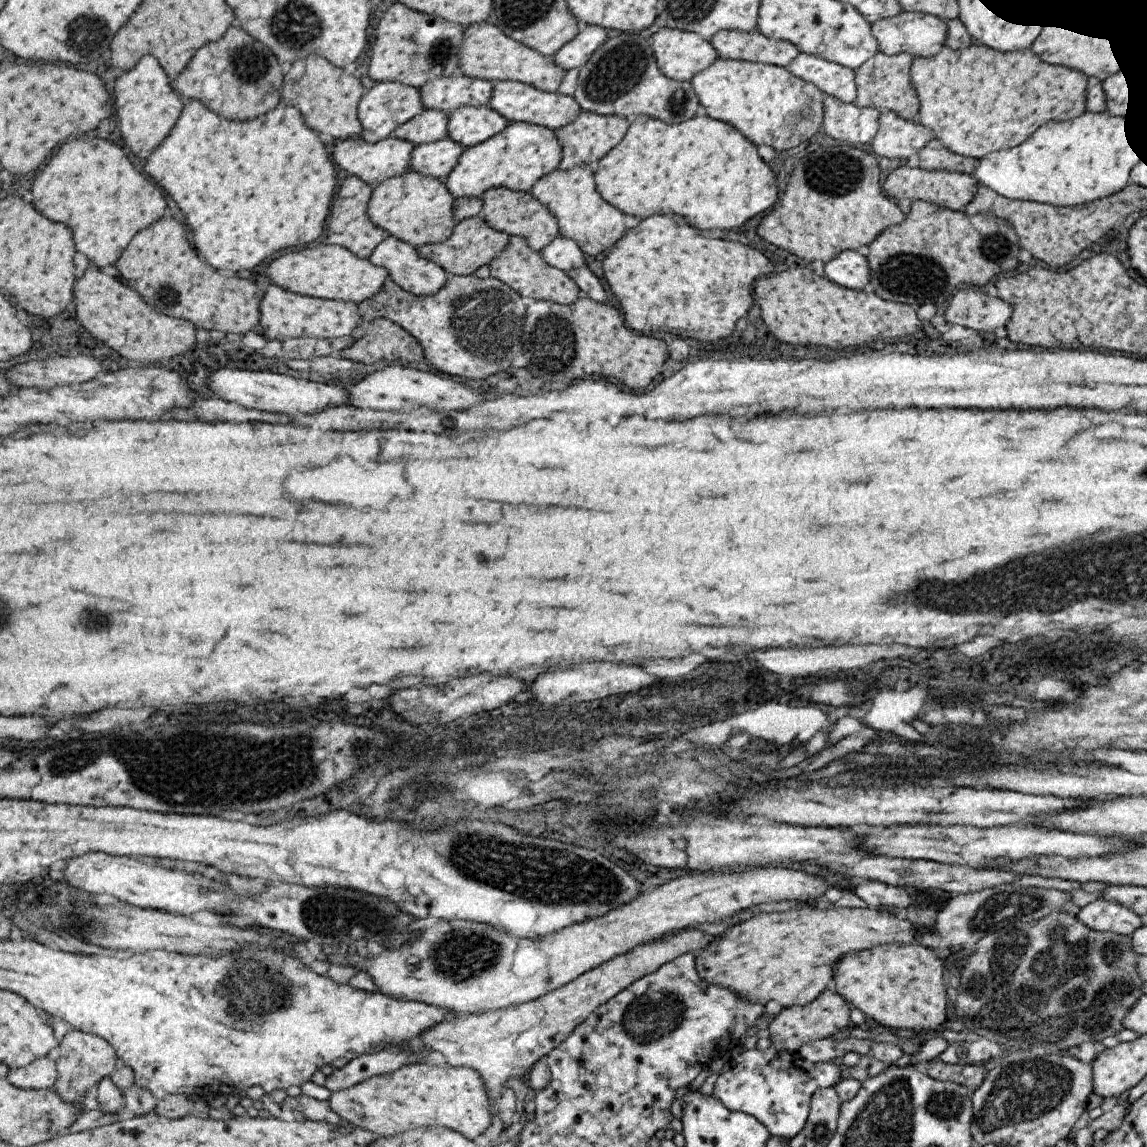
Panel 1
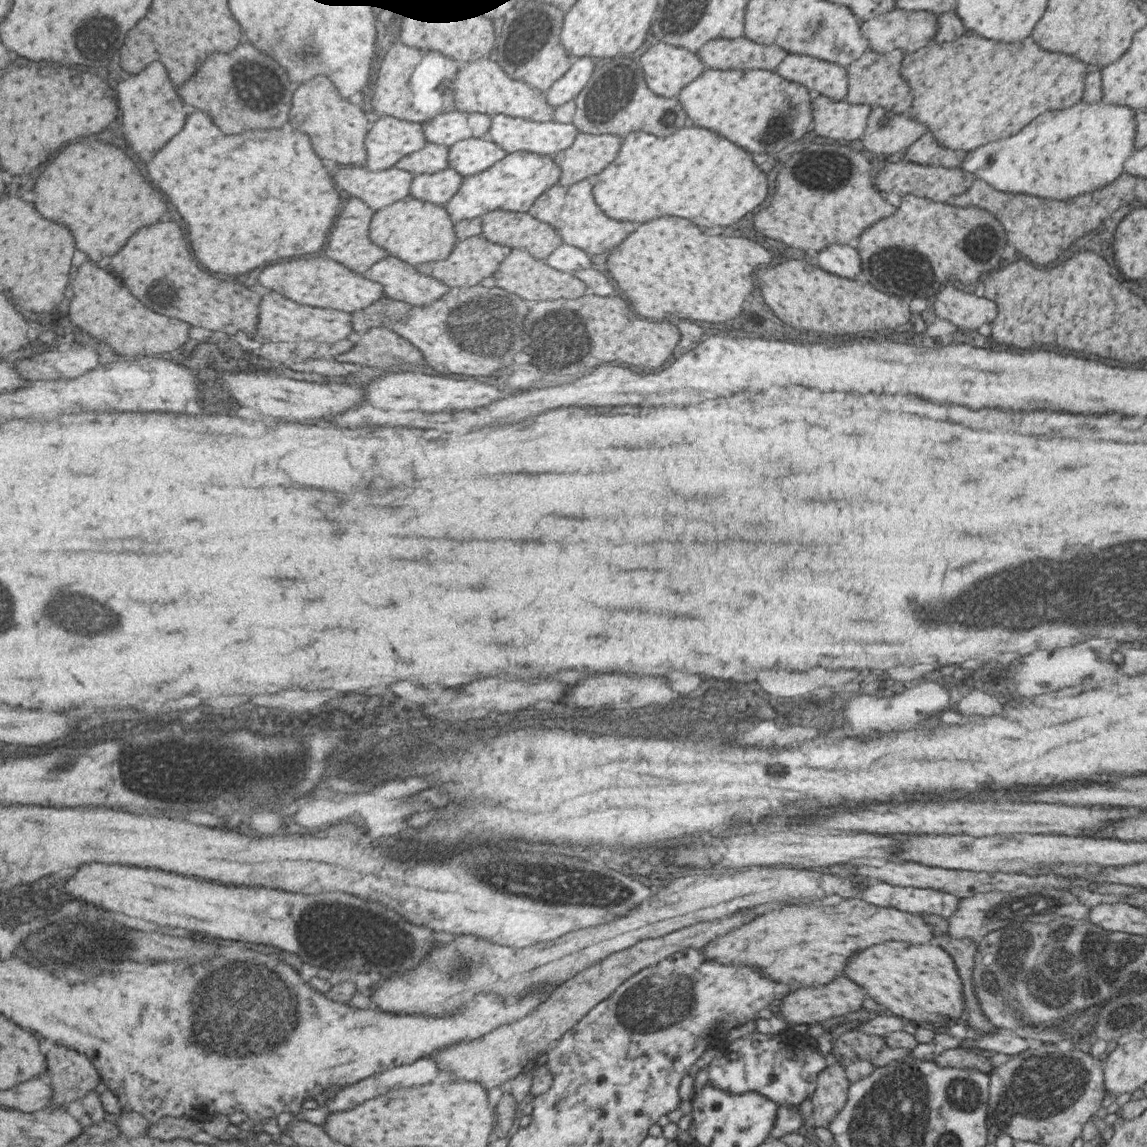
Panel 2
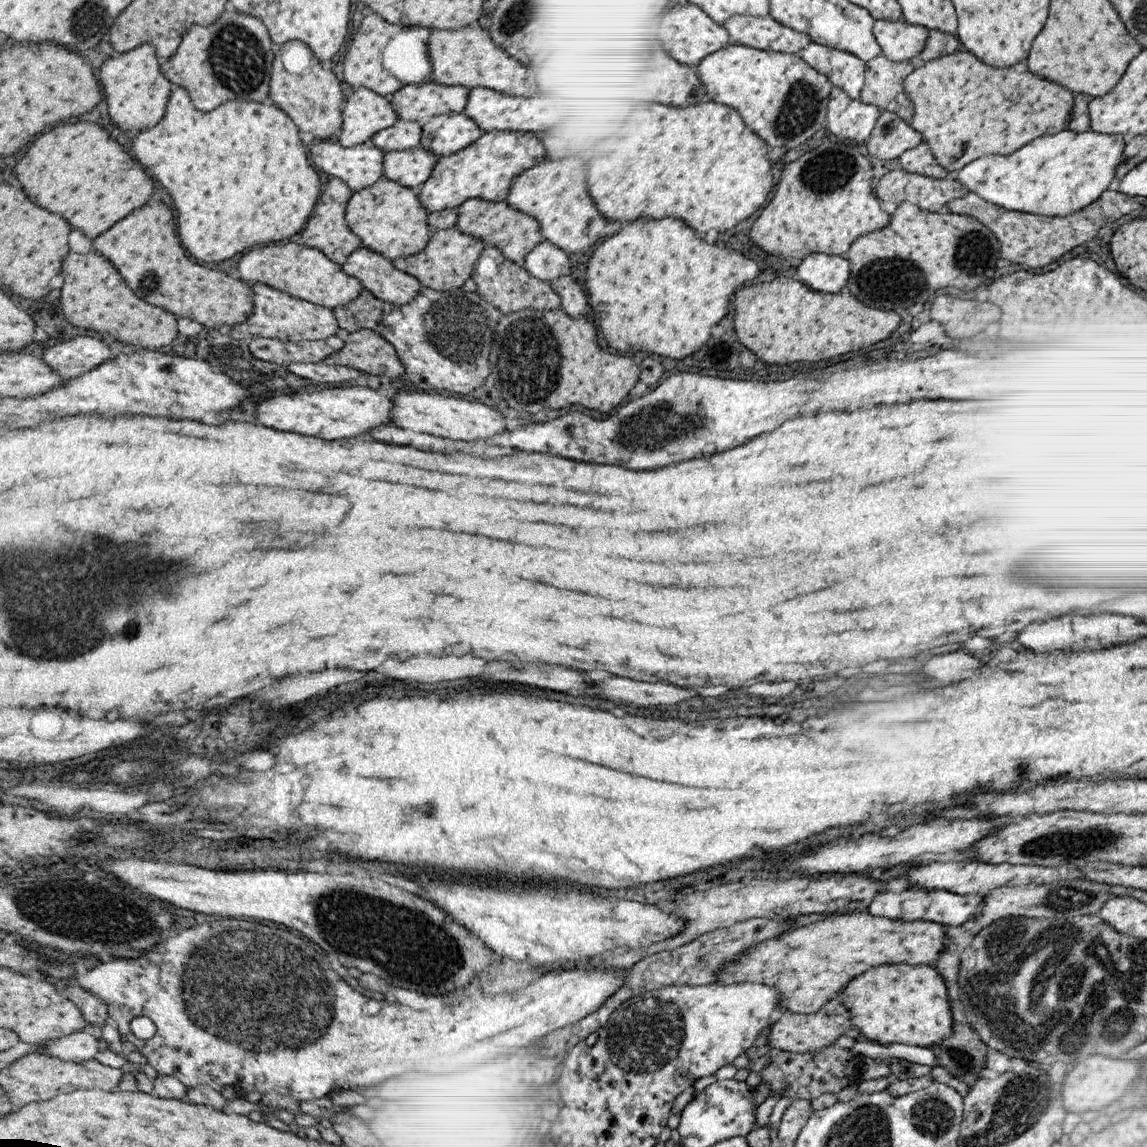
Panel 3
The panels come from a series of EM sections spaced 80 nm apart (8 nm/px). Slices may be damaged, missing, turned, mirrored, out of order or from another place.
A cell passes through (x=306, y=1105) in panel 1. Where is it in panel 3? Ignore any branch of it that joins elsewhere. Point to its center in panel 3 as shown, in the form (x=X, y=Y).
(x=355, y=1134)

